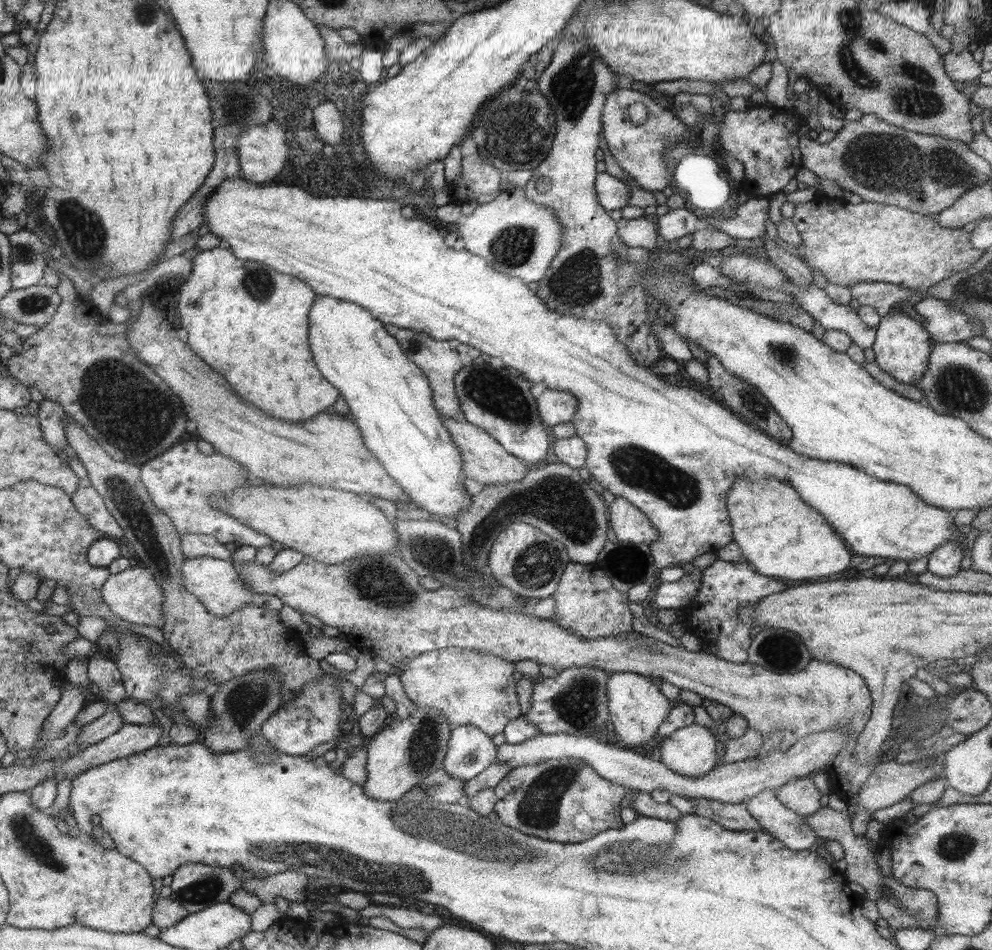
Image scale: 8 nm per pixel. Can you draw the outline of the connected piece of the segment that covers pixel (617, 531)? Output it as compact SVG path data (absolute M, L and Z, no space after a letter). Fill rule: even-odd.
M620 496L615 497L613 503L608 505L608 515L610 516L613 539L618 544L643 543L649 546L658 539L658 531L654 528L654 525L650 523L649 517L647 517L637 505L631 504L630 501Z

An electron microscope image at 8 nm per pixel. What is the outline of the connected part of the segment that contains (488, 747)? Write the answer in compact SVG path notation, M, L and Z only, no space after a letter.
M472 724L452 728L441 768L457 780L471 780L496 762L497 748L490 738Z

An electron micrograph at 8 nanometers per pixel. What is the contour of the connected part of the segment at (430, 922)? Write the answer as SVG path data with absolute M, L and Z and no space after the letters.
M373 903L359 909L357 915L365 918L383 916L399 928L425 928L428 932L443 923L438 916L426 915L413 908L375 905Z

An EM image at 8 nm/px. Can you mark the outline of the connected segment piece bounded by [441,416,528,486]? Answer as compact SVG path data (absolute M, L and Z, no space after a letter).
M441 416L441 419L442 424L448 429L450 436L458 447L462 461L462 472L465 473L465 477L485 486L513 483L525 476L528 465L520 461L518 457L508 453L494 437L486 433L482 428L469 424L465 420L458 421L446 416Z

